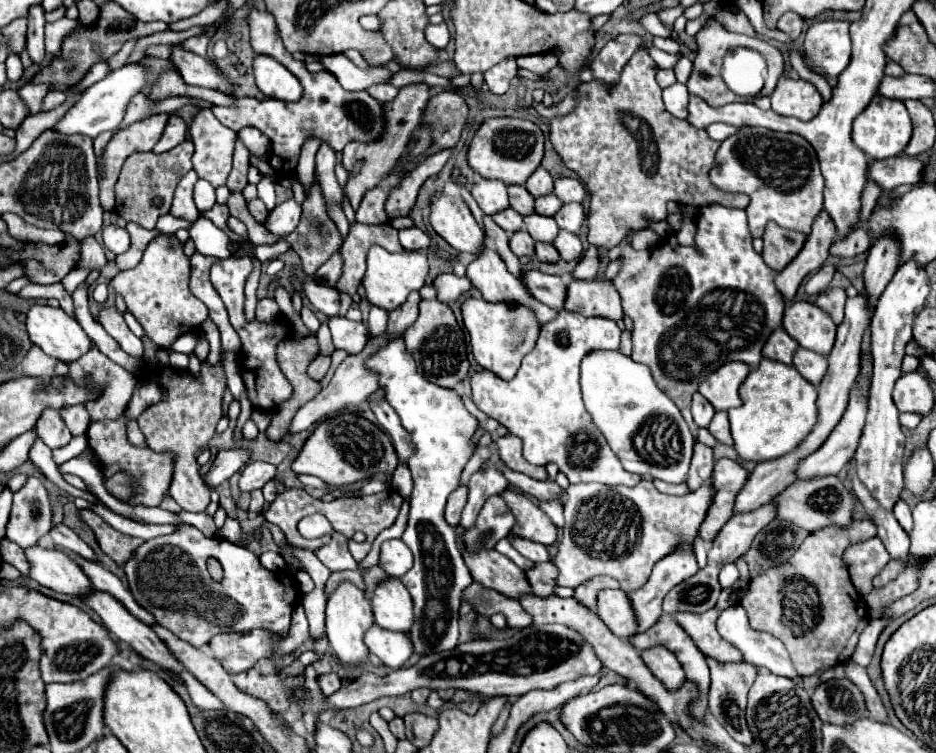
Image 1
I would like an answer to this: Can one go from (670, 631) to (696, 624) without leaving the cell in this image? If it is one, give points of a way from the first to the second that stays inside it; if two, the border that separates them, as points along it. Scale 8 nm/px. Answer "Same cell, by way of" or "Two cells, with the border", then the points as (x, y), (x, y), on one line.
Two cells, with the border (673, 614), (675, 621), (691, 637), (697, 649), (706, 658)

